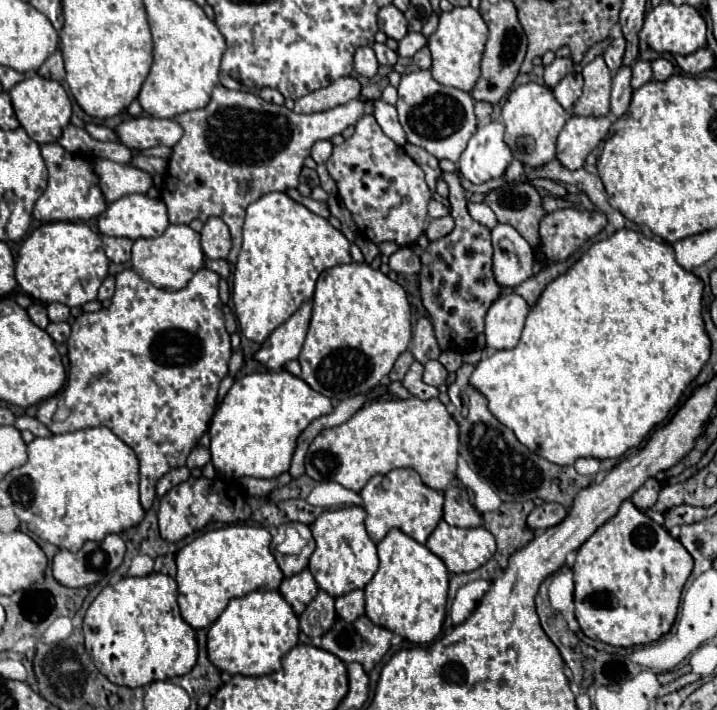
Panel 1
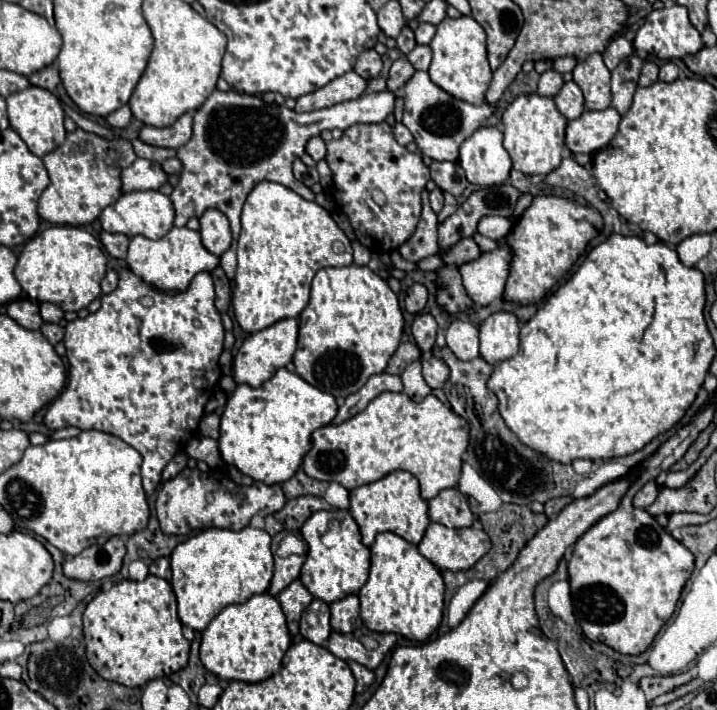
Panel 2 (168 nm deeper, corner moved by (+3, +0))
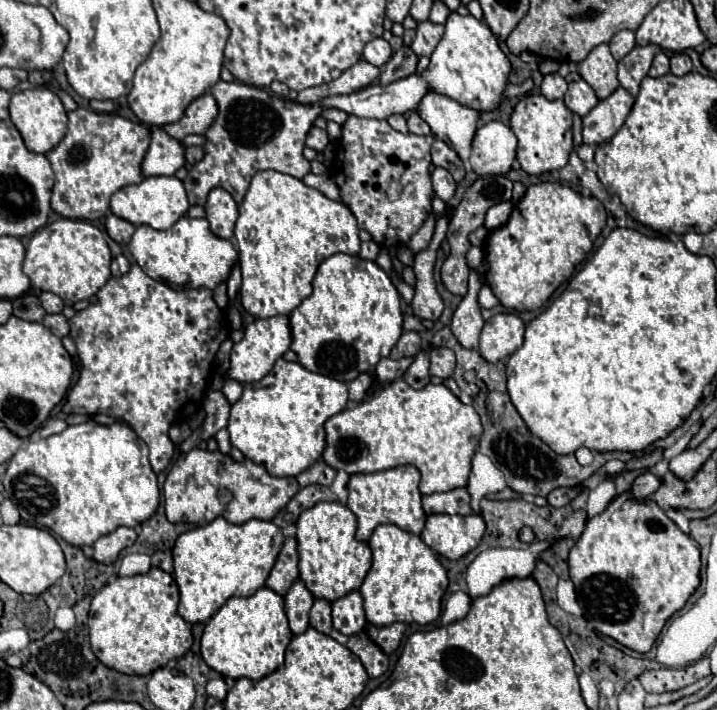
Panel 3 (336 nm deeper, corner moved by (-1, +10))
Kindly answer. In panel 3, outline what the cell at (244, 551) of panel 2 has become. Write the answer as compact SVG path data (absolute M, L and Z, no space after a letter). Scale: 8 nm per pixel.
M217 517L215 521L207 523L205 527L195 527L191 531L179 535L175 541L175 547L173 547L173 563L175 563L173 577L181 591L179 615L187 623L205 623L207 619L211 619L217 613L217 609L221 609L221 605L229 597L253 595L257 589L261 589L265 585L265 579L269 577L269 571L271 571L283 543L285 543L285 535L281 533L281 529L271 521L259 521L259 519L251 519L243 525L233 525L233 523L225 521L223 517Z

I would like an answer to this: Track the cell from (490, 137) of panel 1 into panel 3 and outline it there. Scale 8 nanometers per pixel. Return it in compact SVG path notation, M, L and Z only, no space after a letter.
M491 121L477 129L469 161L477 175L505 175L515 161L515 149L513 131L501 121Z

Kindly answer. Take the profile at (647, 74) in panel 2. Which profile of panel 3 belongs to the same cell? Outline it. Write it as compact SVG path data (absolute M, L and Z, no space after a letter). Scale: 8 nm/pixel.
M661 51L661 53L657 53L655 59L653 59L653 65L651 65L649 75L651 75L651 77L663 77L665 73L669 73L669 55Z

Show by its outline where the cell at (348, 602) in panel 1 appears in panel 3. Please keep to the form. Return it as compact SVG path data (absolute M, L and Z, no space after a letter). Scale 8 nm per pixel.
M351 591L345 597L331 603L333 607L333 627L343 635L359 633L367 621L363 611L363 599L359 591Z

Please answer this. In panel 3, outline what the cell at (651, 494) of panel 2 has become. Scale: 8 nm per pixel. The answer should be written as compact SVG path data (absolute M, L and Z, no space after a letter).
M645 471L645 473L641 473L641 475L631 483L631 495L633 495L635 499L645 499L645 497L653 495L659 485L661 485L659 477L653 475L653 473L649 473L649 471Z

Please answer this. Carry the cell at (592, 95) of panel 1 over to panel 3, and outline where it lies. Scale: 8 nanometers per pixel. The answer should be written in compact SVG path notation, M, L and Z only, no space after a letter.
M597 45L587 59L577 65L570 61L562 63L558 72L562 77L572 72L579 73L595 89L599 99L607 99L619 87L617 61L609 53L609 45Z

